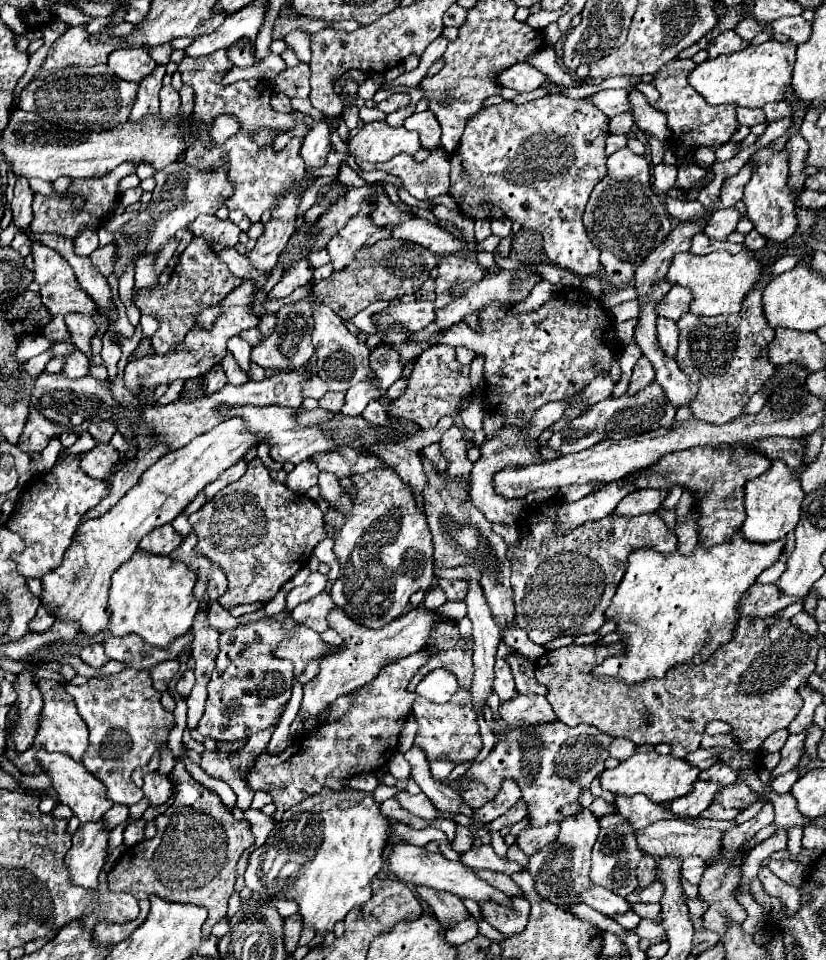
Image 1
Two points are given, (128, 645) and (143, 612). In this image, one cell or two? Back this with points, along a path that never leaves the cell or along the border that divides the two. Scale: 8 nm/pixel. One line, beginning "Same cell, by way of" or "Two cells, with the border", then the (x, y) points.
Two cells, with the border (107, 632), (118, 637), (138, 634), (146, 643), (154, 644), (159, 648), (168, 648), (169, 644), (172, 644), (174, 640)

